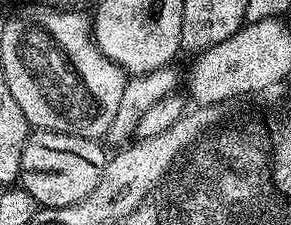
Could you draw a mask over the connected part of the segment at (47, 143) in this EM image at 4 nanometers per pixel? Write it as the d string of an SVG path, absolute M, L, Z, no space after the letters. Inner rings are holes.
M30 131L23 146L20 187L25 188L41 208L71 206L87 198L87 194L99 186L107 159L104 151L106 149L95 140L58 132Z

